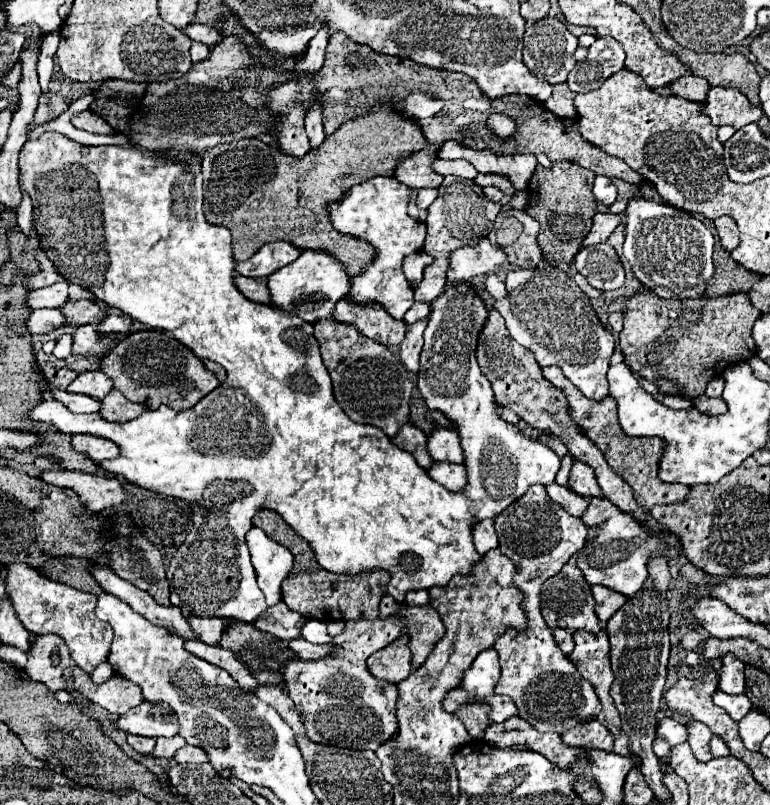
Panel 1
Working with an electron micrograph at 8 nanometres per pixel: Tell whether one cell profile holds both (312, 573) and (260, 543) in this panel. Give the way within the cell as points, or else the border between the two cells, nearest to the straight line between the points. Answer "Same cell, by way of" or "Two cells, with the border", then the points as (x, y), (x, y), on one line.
Two cells, with the border (252, 526), (261, 528), (268, 535), (268, 538), (281, 544), (292, 553), (294, 563), (288, 577), (281, 585), (282, 599)

